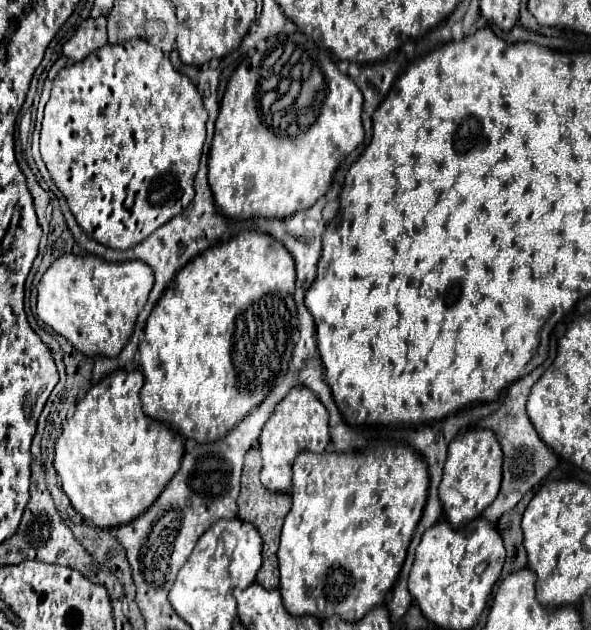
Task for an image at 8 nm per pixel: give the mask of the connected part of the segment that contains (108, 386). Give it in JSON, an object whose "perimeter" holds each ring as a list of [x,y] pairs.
{"perimeter":[[[118,369],[96,383],[82,401],[78,401],[72,417],[66,419],[62,435],[56,439],[56,471],[60,475],[62,491],[70,497],[74,509],[84,521],[94,527],[120,527],[130,523],[134,517],[144,513],[164,491],[168,481],[180,467],[184,455],[184,441],[180,433],[172,427],[160,425],[142,411],[140,389],[144,385],[144,375],[140,371]]]}

